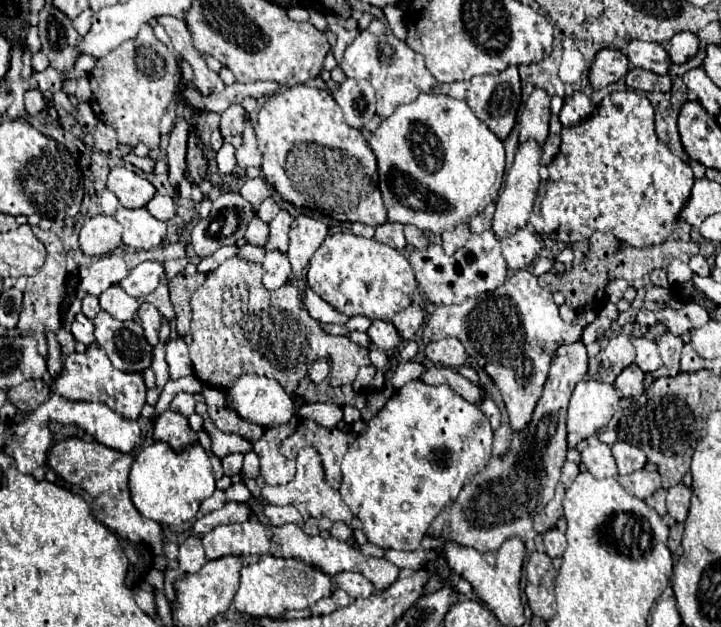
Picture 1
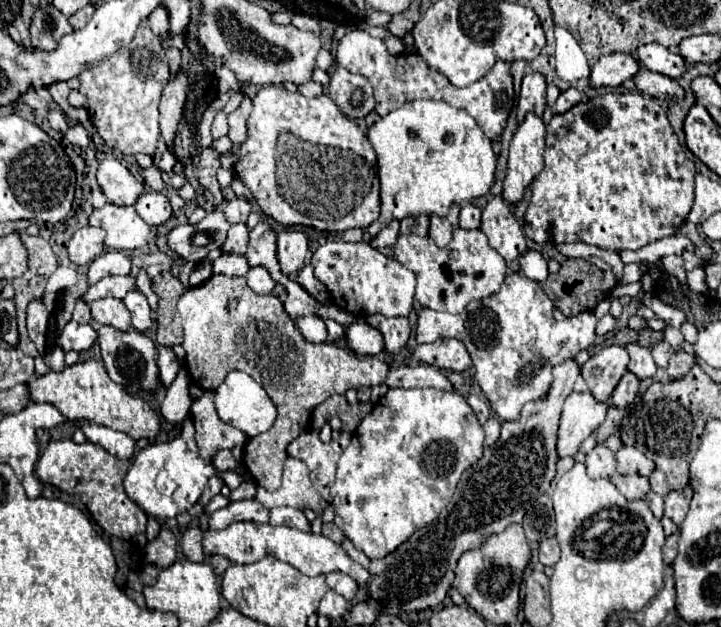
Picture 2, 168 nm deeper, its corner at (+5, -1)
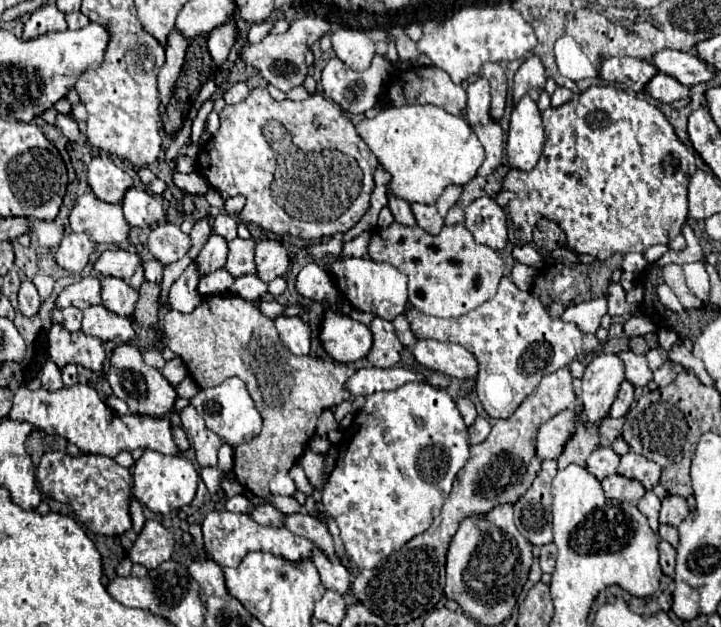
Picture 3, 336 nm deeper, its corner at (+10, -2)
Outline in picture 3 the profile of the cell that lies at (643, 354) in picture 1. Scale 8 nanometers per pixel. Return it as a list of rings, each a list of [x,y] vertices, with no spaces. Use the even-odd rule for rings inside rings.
[[[628,349],[628,351],[620,353],[620,359],[626,365],[626,379],[632,385],[646,385],[646,383],[652,381],[652,371],[648,367],[646,355],[636,355]]]

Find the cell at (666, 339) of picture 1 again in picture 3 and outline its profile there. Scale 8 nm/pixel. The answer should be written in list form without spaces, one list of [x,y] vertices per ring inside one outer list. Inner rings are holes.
[[[656,347],[656,349],[650,349],[650,351],[646,353],[646,359],[648,359],[648,363],[650,363],[650,369],[656,371],[656,369],[668,359],[668,355],[666,355],[666,351],[664,351],[662,347]]]

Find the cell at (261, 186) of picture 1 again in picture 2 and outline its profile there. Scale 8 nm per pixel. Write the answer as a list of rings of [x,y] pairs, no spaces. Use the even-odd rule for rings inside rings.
[[[235,198],[231,202],[227,202],[223,214],[227,216],[229,224],[243,224],[247,222],[247,216],[251,212],[251,202],[245,198]]]

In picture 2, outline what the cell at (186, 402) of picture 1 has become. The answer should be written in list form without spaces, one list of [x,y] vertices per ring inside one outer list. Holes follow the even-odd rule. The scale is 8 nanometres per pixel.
[[[183,366],[183,368],[177,372],[173,384],[167,388],[165,400],[163,400],[163,404],[161,404],[161,414],[165,416],[167,422],[171,422],[171,424],[181,424],[183,420],[189,418],[189,406],[191,406],[191,402],[193,402],[191,396],[189,396],[189,390],[187,390],[189,384],[191,384],[189,372],[187,372],[187,368]]]

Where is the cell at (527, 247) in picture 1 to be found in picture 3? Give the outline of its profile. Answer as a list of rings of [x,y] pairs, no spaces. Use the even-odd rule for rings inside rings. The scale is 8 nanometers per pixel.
[[[480,197],[466,207],[466,227],[478,243],[494,251],[502,251],[508,245],[506,213],[492,197]]]

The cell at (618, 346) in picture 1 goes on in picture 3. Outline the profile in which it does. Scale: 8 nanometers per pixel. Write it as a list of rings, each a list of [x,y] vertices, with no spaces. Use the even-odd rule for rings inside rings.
[[[600,353],[586,365],[582,377],[582,405],[590,423],[600,423],[608,415],[622,381],[624,363],[614,353]]]

